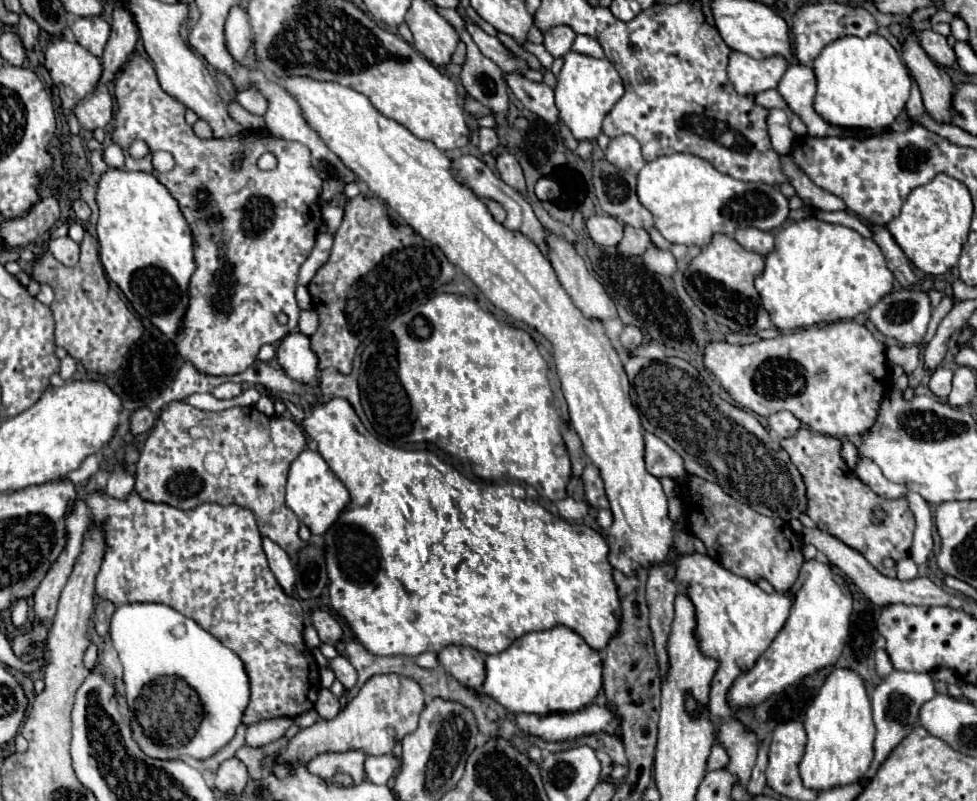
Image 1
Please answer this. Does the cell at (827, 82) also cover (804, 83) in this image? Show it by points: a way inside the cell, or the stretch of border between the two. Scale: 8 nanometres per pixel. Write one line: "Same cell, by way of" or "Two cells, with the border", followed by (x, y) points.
Two cells, with the border (811, 67), (814, 71), (814, 76), (816, 76), (817, 87), (814, 108), (826, 122), (834, 126), (857, 129), (888, 127)

